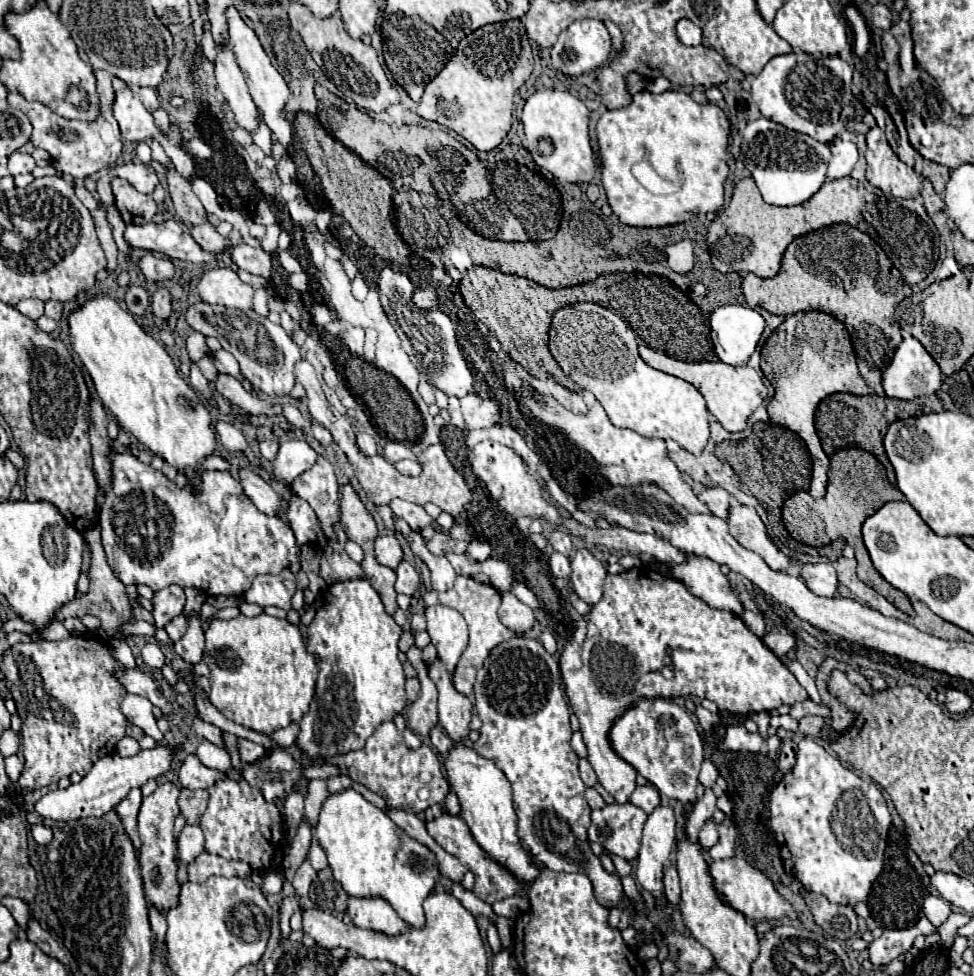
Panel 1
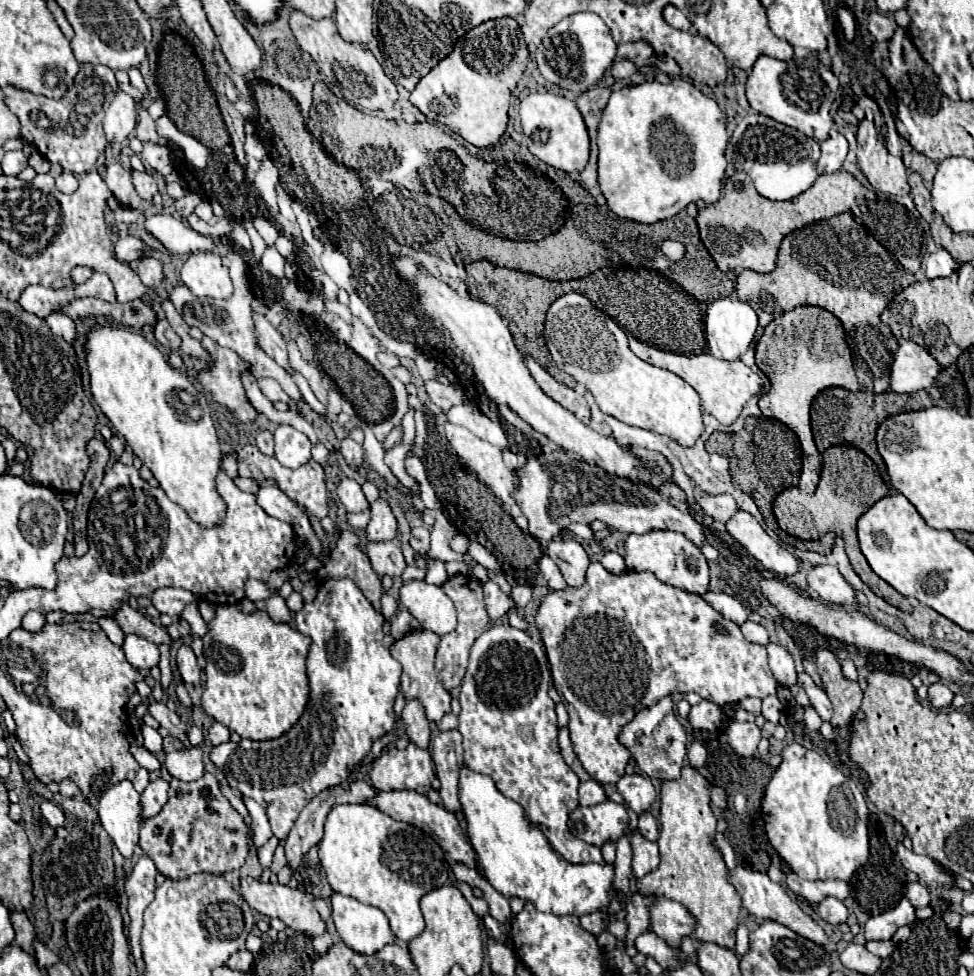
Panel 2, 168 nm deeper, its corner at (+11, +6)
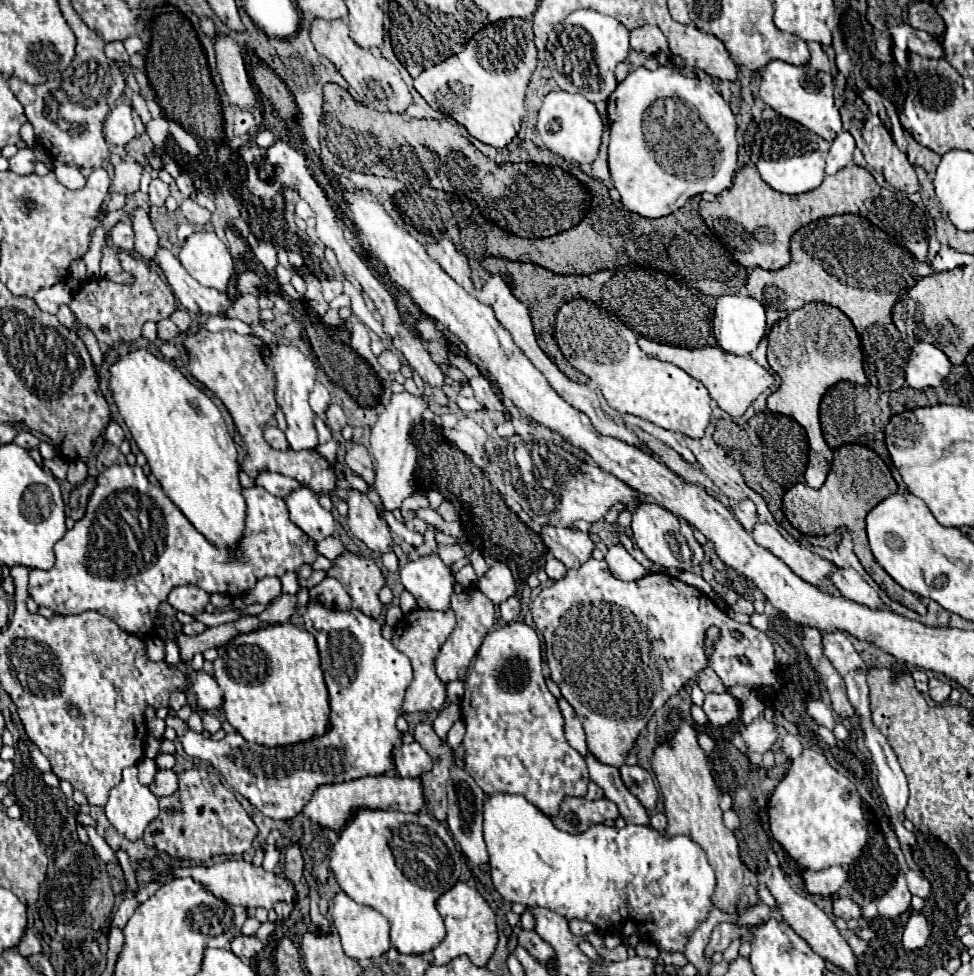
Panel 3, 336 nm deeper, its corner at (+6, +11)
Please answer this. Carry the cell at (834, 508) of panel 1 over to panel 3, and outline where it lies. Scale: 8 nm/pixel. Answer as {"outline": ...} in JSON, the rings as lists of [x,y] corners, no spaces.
{"outline":[[[845,444],[845,446],[835,450],[833,466],[831,466],[831,472],[829,472],[825,484],[819,490],[813,490],[805,484],[795,484],[793,488],[789,488],[783,496],[783,512],[785,512],[787,520],[791,522],[791,526],[805,535],[822,536],[824,532],[829,534],[829,530],[845,526],[853,536],[855,554],[857,554],[861,566],[865,568],[865,572],[887,592],[887,596],[891,600],[907,606],[909,610],[925,614],[925,606],[923,606],[921,598],[907,592],[905,588],[901,588],[875,562],[875,558],[871,554],[871,548],[869,548],[869,542],[867,542],[867,534],[865,534],[865,516],[867,516],[867,512],[873,506],[877,506],[879,502],[883,502],[887,496],[895,494],[895,492],[897,492],[897,482],[893,480],[887,464],[873,450],[869,450],[865,446],[859,446],[859,444]]]}

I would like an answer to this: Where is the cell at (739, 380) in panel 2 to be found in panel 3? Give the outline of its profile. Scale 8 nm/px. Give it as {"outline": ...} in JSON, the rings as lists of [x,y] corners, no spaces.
{"outline":[[[639,336],[639,348],[653,358],[659,358],[663,362],[671,362],[679,368],[683,368],[689,376],[699,380],[711,394],[711,398],[717,402],[719,408],[723,408],[733,418],[739,418],[745,414],[745,410],[757,400],[761,392],[773,386],[775,378],[771,372],[767,372],[763,366],[759,366],[751,356],[735,356],[731,352],[725,352],[719,346],[701,346],[701,348],[681,348],[671,344],[661,344],[649,338]]]}

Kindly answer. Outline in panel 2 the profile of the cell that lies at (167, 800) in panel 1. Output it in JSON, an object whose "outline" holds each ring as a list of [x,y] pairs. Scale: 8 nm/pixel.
{"outline":[[[164,779],[152,781],[140,795],[140,807],[142,807],[144,821],[156,817],[156,813],[160,813],[160,809],[166,805],[166,801],[168,801],[168,781],[164,781]]]}

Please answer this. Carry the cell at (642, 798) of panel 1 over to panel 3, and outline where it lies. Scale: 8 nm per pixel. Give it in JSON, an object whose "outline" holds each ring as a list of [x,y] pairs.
{"outline":[[[621,766],[621,780],[629,788],[629,792],[645,806],[645,810],[653,810],[657,804],[657,788],[653,776],[641,766]]]}

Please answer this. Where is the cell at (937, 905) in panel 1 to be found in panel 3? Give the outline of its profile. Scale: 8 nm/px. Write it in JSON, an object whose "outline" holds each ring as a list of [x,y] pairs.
{"outline":[[[909,870],[909,872],[905,874],[905,878],[907,878],[907,884],[909,884],[911,894],[917,894],[917,896],[921,896],[921,898],[927,898],[927,896],[929,896],[931,884],[929,884],[929,880],[923,876],[921,870]]]}

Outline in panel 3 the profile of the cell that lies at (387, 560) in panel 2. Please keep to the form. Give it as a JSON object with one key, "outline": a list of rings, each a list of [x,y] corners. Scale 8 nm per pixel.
{"outline":[[[353,490],[351,496],[347,498],[347,506],[349,506],[349,530],[363,540],[371,550],[385,554],[393,550],[393,540],[391,540],[391,532],[387,522],[377,514],[375,506],[371,504],[371,500]]]}

